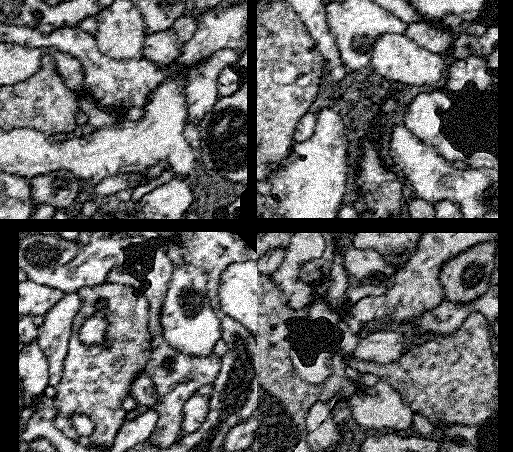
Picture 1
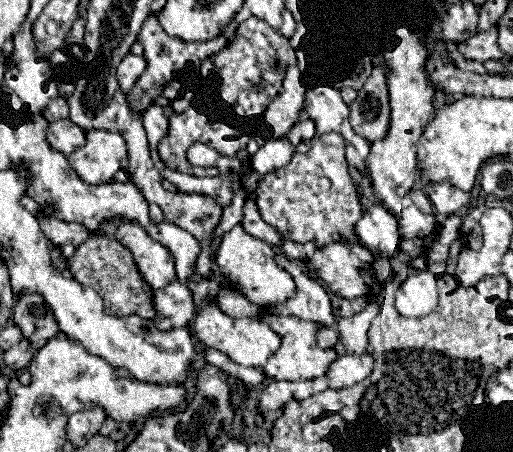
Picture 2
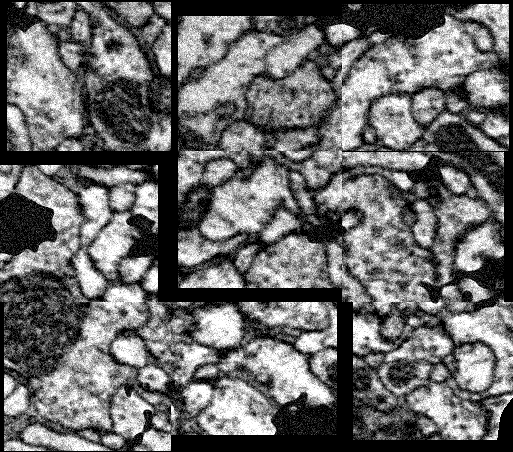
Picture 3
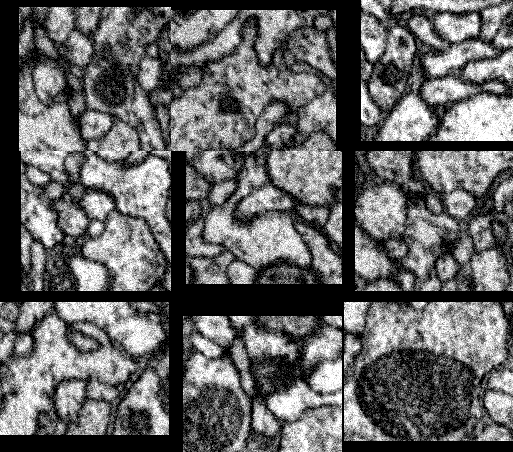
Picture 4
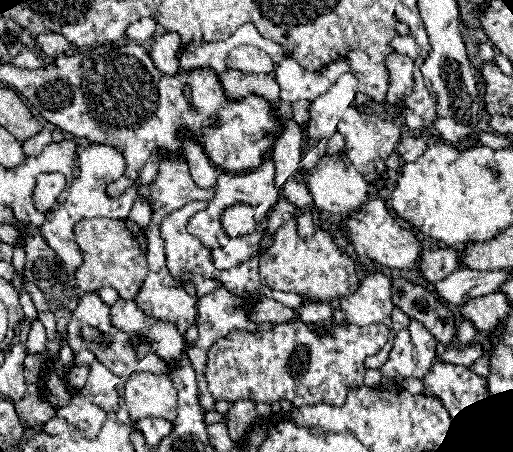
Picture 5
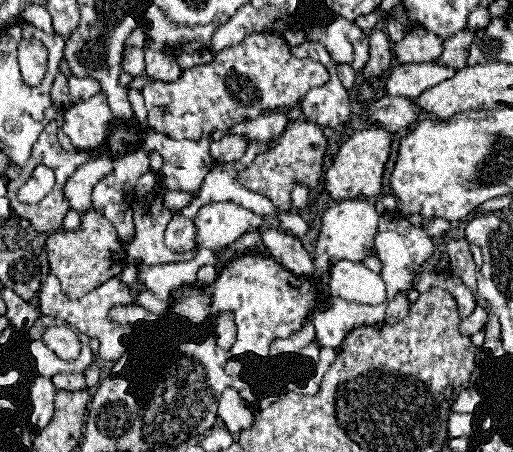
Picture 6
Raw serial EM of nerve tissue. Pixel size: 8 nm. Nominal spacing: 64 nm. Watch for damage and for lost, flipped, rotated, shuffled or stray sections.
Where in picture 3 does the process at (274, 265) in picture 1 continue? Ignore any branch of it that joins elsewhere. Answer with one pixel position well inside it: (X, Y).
(109, 440)

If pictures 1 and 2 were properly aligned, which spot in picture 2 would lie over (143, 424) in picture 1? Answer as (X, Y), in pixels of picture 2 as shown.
(157, 112)

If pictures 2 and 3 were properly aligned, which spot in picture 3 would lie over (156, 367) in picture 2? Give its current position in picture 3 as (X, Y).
(189, 109)

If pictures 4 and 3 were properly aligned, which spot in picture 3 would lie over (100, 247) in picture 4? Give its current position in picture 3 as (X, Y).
(307, 72)

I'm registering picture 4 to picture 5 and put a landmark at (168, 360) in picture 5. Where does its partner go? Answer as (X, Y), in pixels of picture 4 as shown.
(149, 155)

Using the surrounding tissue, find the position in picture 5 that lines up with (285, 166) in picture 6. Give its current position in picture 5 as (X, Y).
(303, 270)

